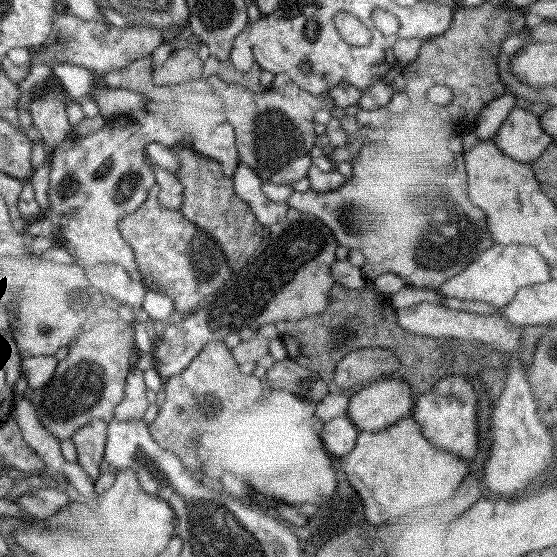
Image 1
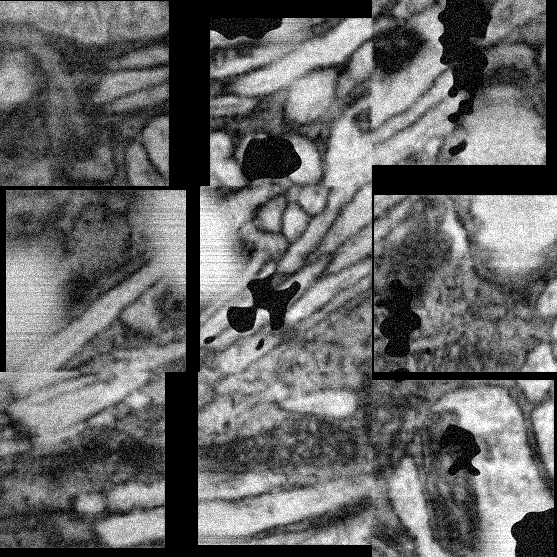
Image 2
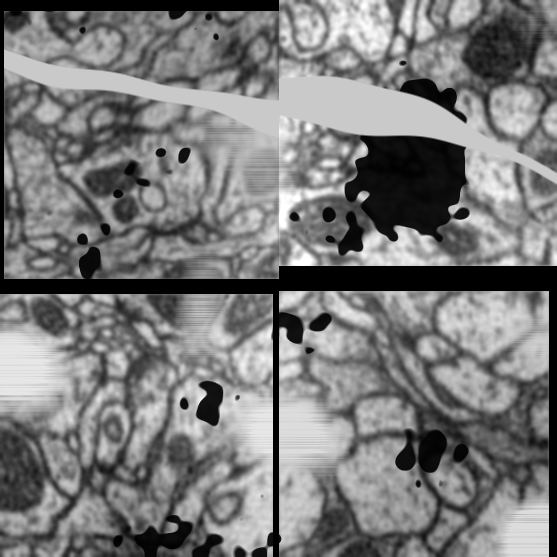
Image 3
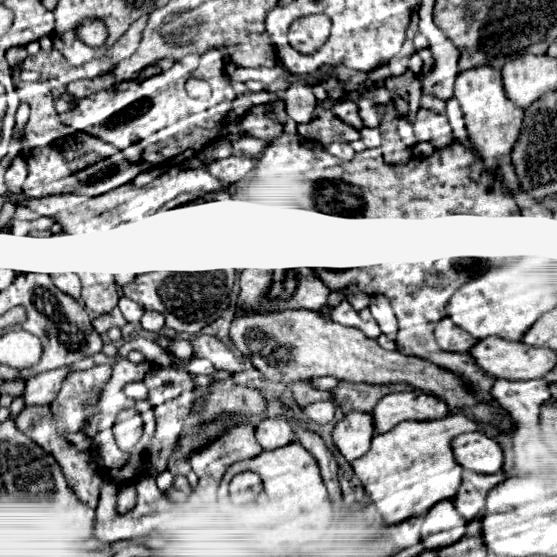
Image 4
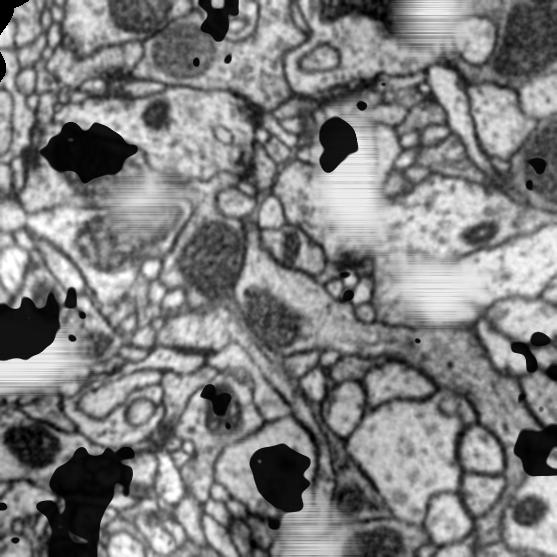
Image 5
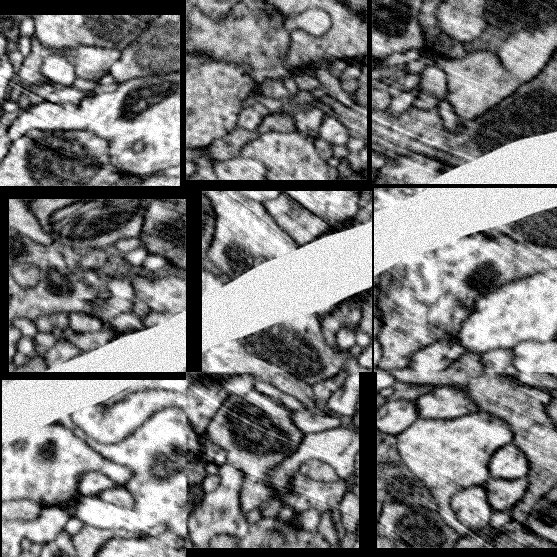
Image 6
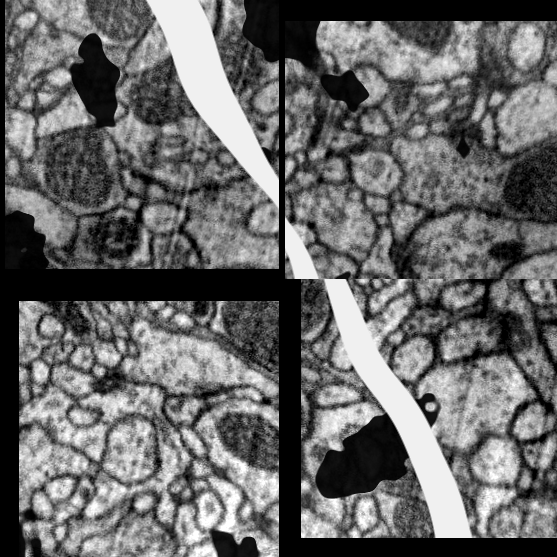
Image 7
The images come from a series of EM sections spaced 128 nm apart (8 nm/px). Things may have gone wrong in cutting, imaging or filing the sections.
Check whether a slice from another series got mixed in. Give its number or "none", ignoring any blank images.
2

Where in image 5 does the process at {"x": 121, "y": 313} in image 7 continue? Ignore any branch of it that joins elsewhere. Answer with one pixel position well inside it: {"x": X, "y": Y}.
{"x": 124, "y": 310}

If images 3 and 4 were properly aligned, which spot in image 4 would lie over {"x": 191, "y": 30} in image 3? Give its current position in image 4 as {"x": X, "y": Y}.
{"x": 176, "y": 3}

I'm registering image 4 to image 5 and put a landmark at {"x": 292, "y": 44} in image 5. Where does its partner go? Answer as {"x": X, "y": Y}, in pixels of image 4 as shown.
{"x": 289, "y": 15}

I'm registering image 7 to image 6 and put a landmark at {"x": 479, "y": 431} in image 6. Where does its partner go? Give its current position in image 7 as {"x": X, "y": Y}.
{"x": 492, "y": 384}

